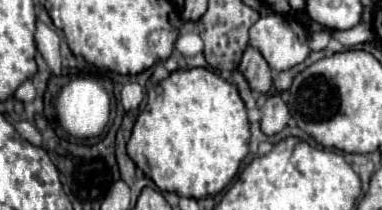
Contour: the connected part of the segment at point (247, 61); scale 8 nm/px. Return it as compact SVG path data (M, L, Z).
M255 47L245 49L239 63L239 73L247 79L249 87L255 93L267 93L271 89L271 83L273 83L271 69L267 67L267 61Z

